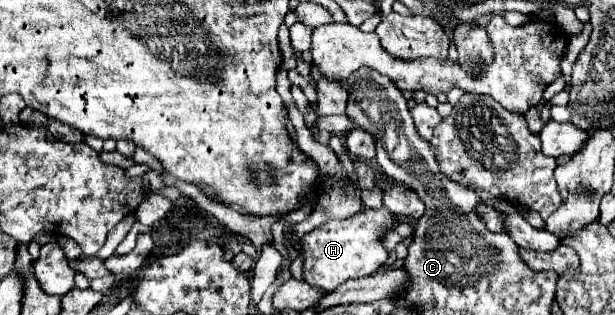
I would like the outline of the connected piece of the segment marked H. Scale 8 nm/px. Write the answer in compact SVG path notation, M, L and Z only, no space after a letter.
M386 207L374 211L364 209L348 219L330 219L324 225L316 227L308 235L302 237L302 257L304 257L304 279L326 291L342 285L346 279L360 279L372 275L378 267L382 267L388 259L388 251L382 245L384 235L398 227L400 217L394 217Z

